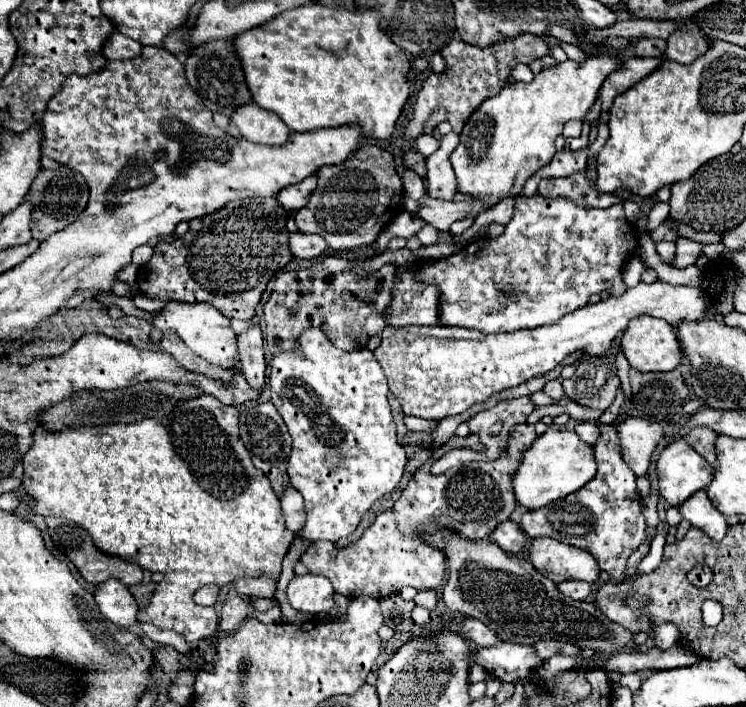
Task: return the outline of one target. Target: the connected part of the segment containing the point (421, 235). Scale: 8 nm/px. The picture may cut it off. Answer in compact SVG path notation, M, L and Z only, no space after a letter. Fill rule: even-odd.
M423 226L423 228L417 232L417 238L421 240L423 246L433 246L433 244L437 244L439 232L437 232L433 226Z

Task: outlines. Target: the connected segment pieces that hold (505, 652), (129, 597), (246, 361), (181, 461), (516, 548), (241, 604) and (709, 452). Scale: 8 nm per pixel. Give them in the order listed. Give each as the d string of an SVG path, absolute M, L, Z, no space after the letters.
M499 642L489 648L479 648L475 652L475 662L481 664L491 676L495 676L501 682L517 682L519 678L527 678L531 672L543 666L543 660L537 658L537 652L533 646L521 646L521 644L509 644L509 642Z
M103 582L95 592L95 602L101 614L121 628L127 628L137 622L137 602L129 588L121 582Z
M253 326L247 332L239 334L239 364L241 364L241 372L245 376L245 380L257 390L263 390L265 384L265 352L263 352L263 336L261 336L261 328Z
M201 396L201 398L189 400L183 404L183 412L175 410L171 416L157 418L157 420L145 418L145 420L135 422L135 424L109 424L109 426L99 426L99 428L97 426L83 426L77 430L61 430L55 434L37 430L33 446L29 448L29 452L23 458L23 466L25 466L23 488L27 490L29 498L33 500L31 510L35 514L67 518L67 520L79 524L81 528L85 528L91 534L95 546L101 548L103 554L119 556L123 560L135 562L143 570L149 570L149 572L163 572L163 576L165 576L163 584L159 584L155 588L153 600L149 602L149 606L139 612L139 622L151 622L163 630L179 632L185 636L185 640L189 644L201 644L201 640L213 636L215 628L217 628L217 614L211 614L211 608L197 606L193 602L193 594L205 584L229 586L235 580L245 578L245 576L269 576L269 578L277 580L281 574L281 562L283 562L283 558L285 558L285 554L295 538L295 534L285 528L285 518L281 518L281 504L279 504L277 494L273 492L265 474L251 464L249 452L245 450L245 446L239 438L239 410L235 406L223 406L213 396Z
M511 520L499 524L491 538L509 554L521 554L527 548L527 536L523 536L521 528Z
M241 596L229 598L221 610L219 628L225 632L233 632L249 616L249 606L251 606L251 600L245 602L245 598Z
M697 426L693 428L685 440L711 464L711 466L717 466L717 456L715 456L715 440L717 440L717 434L713 430L707 430L703 426Z

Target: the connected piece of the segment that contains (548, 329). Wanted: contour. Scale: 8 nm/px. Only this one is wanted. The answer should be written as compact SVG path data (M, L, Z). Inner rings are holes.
M657 280L653 284L637 284L621 296L605 296L597 304L587 304L555 324L545 324L533 330L483 334L479 330L455 326L387 326L381 332L381 344L373 356L381 364L389 390L407 416L443 420L465 412L475 402L483 402L501 390L549 372L577 350L583 350L589 356L605 354L617 334L637 316L647 314L669 324L681 320L691 322L705 318L707 302L709 296L705 296L701 288L671 286Z

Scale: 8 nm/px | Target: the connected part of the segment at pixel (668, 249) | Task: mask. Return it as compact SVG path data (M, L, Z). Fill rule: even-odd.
M661 241L659 244L655 244L657 246L657 252L659 252L659 256L665 260L665 262L671 262L673 260L673 256L675 256L676 245L671 241Z

